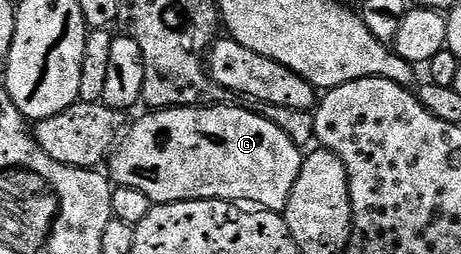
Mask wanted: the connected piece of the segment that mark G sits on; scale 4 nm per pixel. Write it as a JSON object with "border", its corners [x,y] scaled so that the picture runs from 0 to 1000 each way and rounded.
{"border":[[[523,413],[358,421],[317,445],[286,492],[275,551],[271,531],[236,614],[236,689],[256,732],[306,744],[336,807],[412,783],[484,783],[490,799],[551,807],[573,831],[620,835],[627,760],[636,760],[662,610],[592,476],[540,445]]]}

